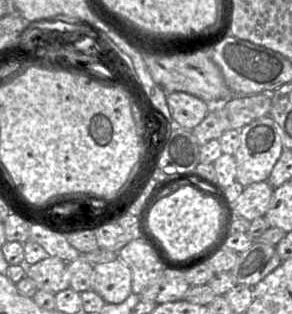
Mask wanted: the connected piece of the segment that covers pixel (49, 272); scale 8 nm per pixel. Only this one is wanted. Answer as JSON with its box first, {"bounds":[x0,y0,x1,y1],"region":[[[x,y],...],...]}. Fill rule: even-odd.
{"bounds":[26,256,70,294],"region":[[[48,256],[26,266],[26,275],[35,282],[38,289],[53,294],[70,287],[68,264],[56,256]]]}

